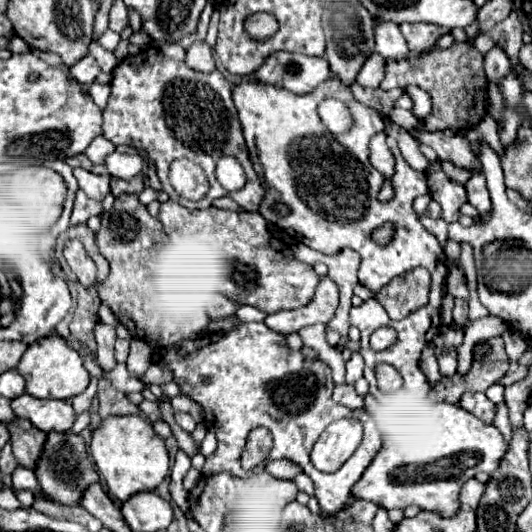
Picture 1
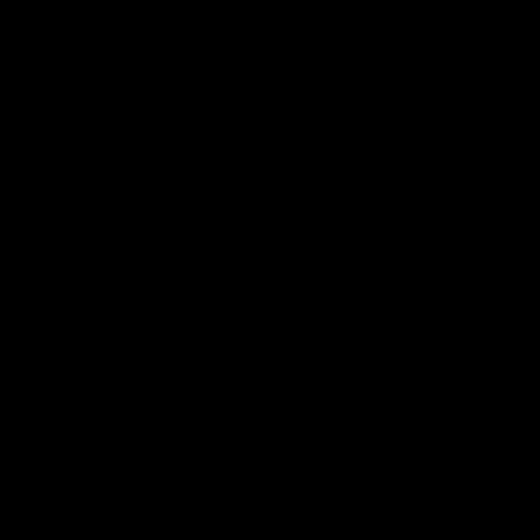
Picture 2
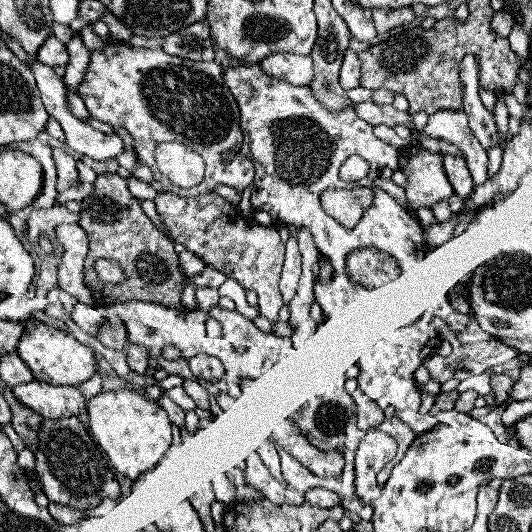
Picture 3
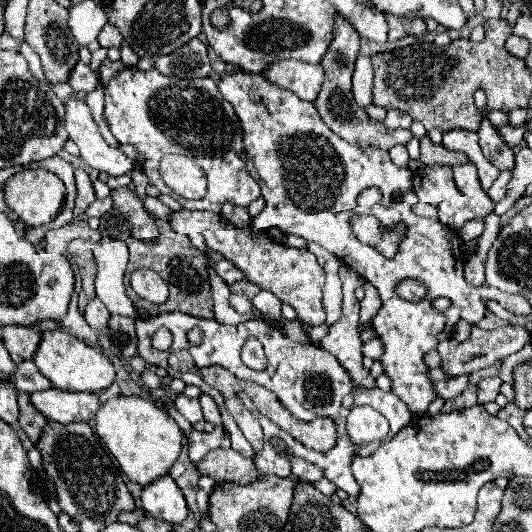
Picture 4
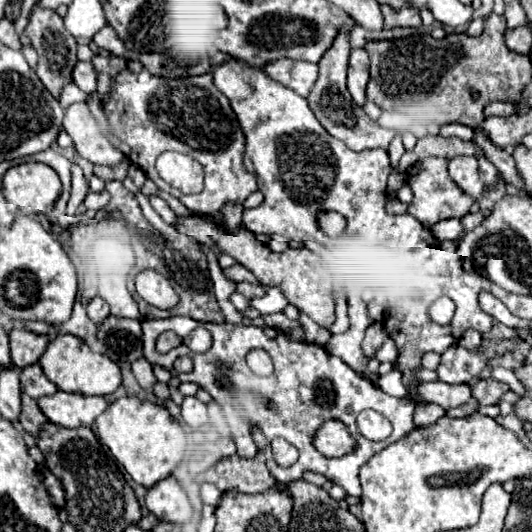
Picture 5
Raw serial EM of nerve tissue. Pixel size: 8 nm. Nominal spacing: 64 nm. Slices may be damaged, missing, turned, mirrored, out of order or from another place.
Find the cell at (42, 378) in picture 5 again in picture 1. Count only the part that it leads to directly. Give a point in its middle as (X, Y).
(10, 385)

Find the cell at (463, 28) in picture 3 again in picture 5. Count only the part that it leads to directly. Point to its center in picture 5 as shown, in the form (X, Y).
(433, 81)

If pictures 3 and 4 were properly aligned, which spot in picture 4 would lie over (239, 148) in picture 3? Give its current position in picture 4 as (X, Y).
(240, 164)

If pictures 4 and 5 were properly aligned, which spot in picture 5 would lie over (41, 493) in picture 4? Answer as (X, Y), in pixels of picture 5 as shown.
(45, 497)

